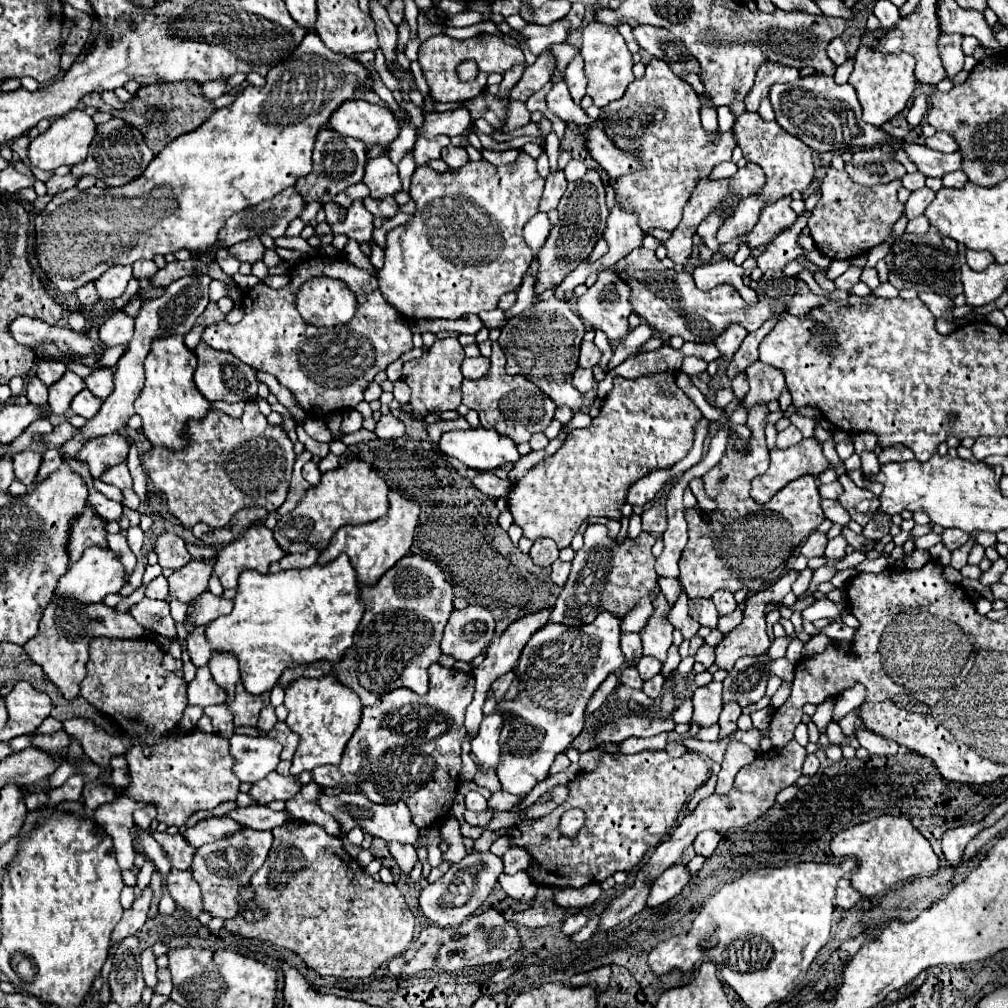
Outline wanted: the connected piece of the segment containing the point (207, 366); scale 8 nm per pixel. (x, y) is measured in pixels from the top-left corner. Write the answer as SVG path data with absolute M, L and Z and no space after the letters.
M203 341L199 343L197 351L197 369L195 369L195 385L201 391L201 395L209 401L225 401L225 403L239 403L245 399L257 397L257 377L251 367L241 363L235 355L215 351L207 347Z

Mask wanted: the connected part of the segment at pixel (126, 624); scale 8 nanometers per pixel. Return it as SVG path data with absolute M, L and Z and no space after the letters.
M55 597L43 611L43 617L39 621L39 633L23 647L27 655L47 673L51 683L57 685L63 697L71 701L79 695L79 685L85 679L89 641L93 637L139 639L143 637L143 627L139 627L139 623L135 623L129 613L119 613L105 603L75 603L73 599Z

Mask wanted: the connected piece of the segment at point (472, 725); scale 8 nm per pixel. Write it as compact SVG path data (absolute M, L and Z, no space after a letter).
M543 609L543 611L537 611L537 613L533 613L533 615L525 615L523 619L519 619L519 621L515 621L515 623L511 623L511 627L509 627L505 633L501 633L499 637L495 637L495 639L491 641L491 645L489 645L489 649L487 649L487 653L485 653L485 661L483 661L479 667L475 667L475 669L473 669L473 677L475 677L475 692L473 701L466 709L464 719L467 736L463 739L463 743L461 745L461 779L472 780L478 771L475 762L472 757L470 757L471 741L477 735L481 721L483 720L484 716L482 708L485 703L485 695L487 695L487 691L489 691L491 683L493 683L495 679L499 679L501 675L509 673L509 671L515 667L515 663L517 663L517 659L519 659L519 655L521 655L521 651L523 651L523 647L527 645L527 639L531 639L531 635L533 635L535 631L539 631L539 629L547 623L549 613L551 613L551 609Z

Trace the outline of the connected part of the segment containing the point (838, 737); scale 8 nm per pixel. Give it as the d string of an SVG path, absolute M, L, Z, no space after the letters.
M831 721L829 723L829 729L826 730L828 739L830 743L833 744L841 744L842 742L846 742L848 740L846 739L855 739L855 735L853 734L853 737L846 737L842 730L841 727L839 726L839 724L835 721Z

